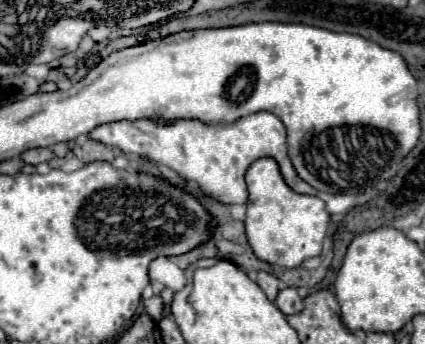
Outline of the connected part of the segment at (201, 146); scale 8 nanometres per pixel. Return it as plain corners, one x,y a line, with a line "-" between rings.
256,112
224,124
206,124
188,118
168,122
158,122
156,118
140,118
136,122
122,120
94,128
90,138
126,154
132,152
142,156
144,152
150,152
148,156
152,156
152,160
166,164
178,176
196,182
208,196
224,204
244,204
248,200
244,174
248,166
262,156
272,156
280,164
280,172
292,190
300,194
316,194
316,190
296,174
286,152
286,128
272,112

